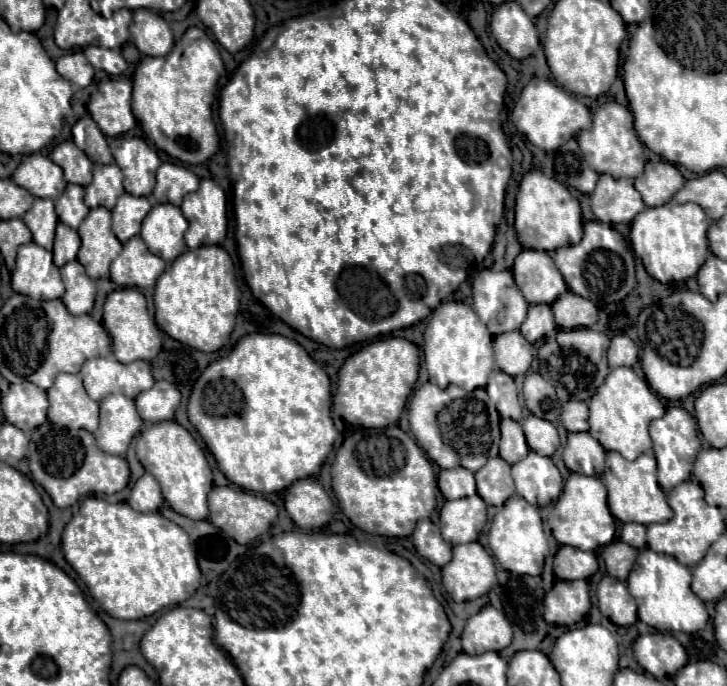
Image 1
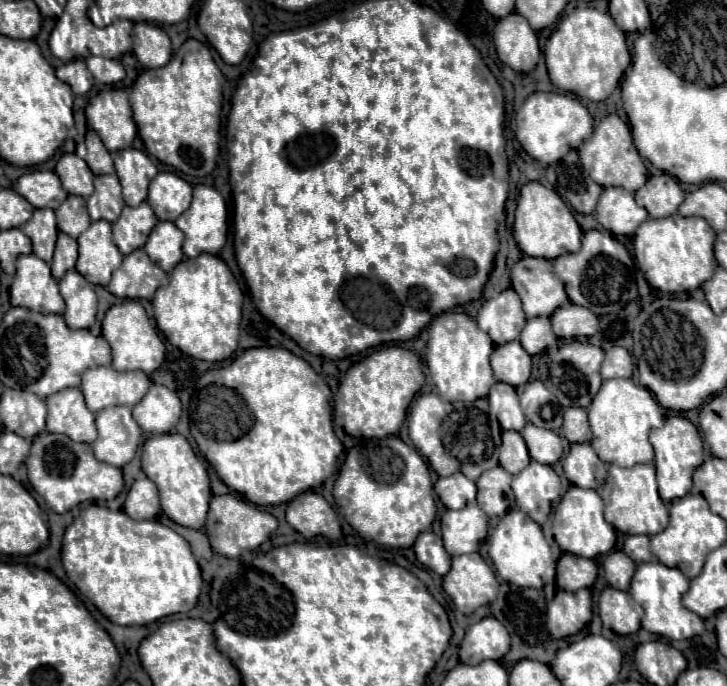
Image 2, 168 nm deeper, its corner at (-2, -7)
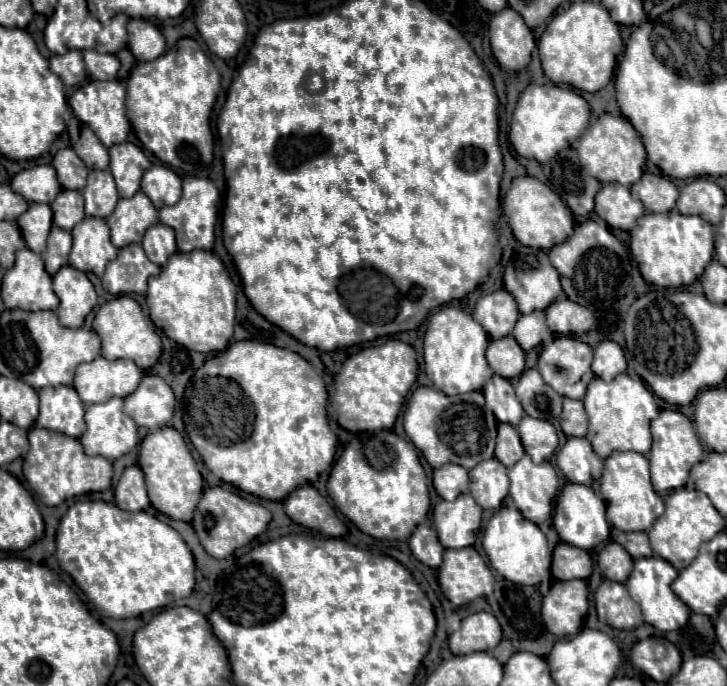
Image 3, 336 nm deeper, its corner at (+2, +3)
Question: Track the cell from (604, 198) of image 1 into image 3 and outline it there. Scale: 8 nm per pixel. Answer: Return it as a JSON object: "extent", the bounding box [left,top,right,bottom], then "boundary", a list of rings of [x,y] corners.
{"extent":[595,184,645,230],"boundary":[[[605,184],[595,196],[595,212],[611,226],[619,230],[631,230],[637,218],[645,212],[643,202],[633,198],[627,186]]]}

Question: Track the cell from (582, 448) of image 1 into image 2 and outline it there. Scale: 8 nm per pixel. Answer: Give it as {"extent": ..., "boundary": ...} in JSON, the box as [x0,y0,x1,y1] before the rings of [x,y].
{"extent":[563,444,607,488],"boundary":[[[573,444],[563,460],[563,472],[579,488],[599,488],[607,476],[607,464],[599,460],[591,444]]]}

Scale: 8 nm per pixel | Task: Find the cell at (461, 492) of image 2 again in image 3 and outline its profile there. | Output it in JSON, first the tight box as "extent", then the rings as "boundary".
{"extent":[433,464,469,500],"boundary":[[[445,464],[433,472],[433,486],[445,500],[455,500],[459,494],[469,492],[469,474],[459,464]]]}

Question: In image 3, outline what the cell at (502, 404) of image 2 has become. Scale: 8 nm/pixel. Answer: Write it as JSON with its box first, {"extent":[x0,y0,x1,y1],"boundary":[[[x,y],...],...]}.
{"extent":[483,376,525,426],"boundary":[[[493,376],[483,388],[483,396],[487,400],[487,408],[491,408],[495,412],[499,422],[507,422],[511,426],[517,426],[525,414],[523,406],[519,404],[519,400],[515,396],[513,386],[507,378]]]}

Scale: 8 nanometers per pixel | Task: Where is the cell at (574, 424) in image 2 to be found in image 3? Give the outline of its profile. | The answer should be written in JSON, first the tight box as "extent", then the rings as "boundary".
{"extent":[559,398,587,436],"boundary":[[[565,398],[559,424],[567,436],[585,436],[587,434],[587,414],[585,414],[583,402]]]}

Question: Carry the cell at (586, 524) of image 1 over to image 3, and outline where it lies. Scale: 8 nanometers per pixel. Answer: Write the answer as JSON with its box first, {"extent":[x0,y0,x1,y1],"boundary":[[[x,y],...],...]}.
{"extent":[553,484,611,550],"boundary":[[[565,484],[561,490],[557,504],[555,504],[555,514],[553,514],[553,526],[559,534],[559,538],[571,546],[591,550],[593,546],[609,540],[611,526],[605,518],[605,504],[603,500],[593,492],[591,486],[585,484]]]}

